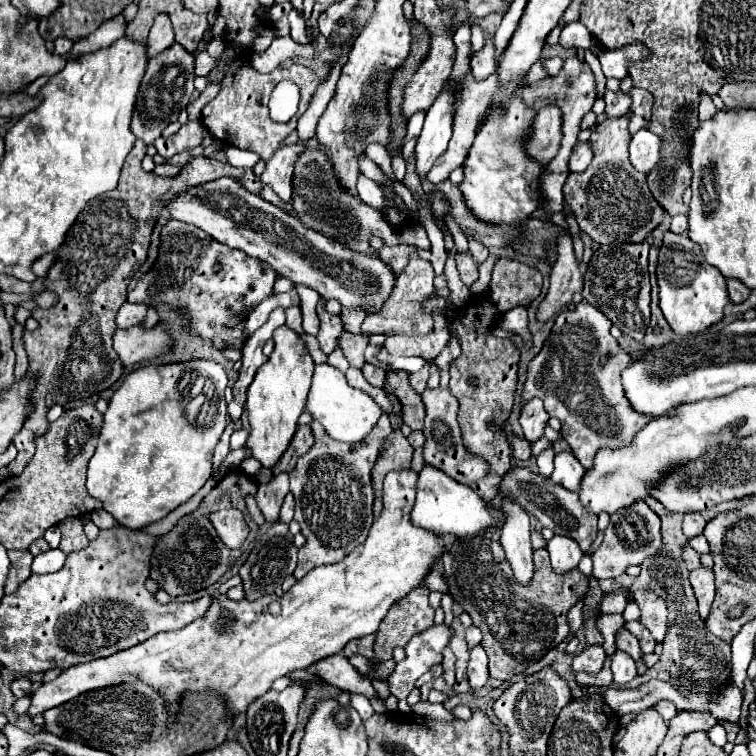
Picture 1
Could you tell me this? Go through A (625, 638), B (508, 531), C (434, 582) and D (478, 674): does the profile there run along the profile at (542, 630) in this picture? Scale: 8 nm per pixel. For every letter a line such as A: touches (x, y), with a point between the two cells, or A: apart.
A: apart
B: touches (511, 568)
C: touches (444, 582)
D: touches (487, 657)

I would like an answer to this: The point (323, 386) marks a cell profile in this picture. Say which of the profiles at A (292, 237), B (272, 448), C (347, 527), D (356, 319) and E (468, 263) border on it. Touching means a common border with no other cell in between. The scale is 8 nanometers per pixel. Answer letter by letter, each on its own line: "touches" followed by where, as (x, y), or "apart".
A: apart
B: touches (310, 387)
C: touches (344, 441)
D: apart
E: apart

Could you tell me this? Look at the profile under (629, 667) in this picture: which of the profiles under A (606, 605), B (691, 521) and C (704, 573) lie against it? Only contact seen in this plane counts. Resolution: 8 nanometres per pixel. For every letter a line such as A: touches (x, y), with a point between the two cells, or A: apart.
A: apart
B: apart
C: apart

